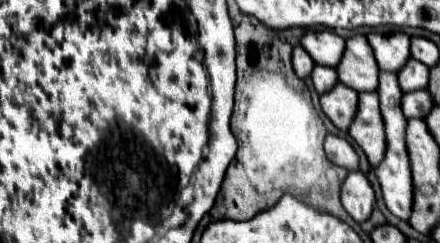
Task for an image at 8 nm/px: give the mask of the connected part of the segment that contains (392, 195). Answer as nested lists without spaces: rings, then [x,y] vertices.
[[[380,72],[380,74],[378,74],[376,94],[378,94],[378,98],[380,98],[380,114],[382,114],[384,128],[386,128],[386,154],[384,154],[384,160],[378,164],[378,168],[374,168],[374,174],[376,174],[378,184],[380,184],[380,192],[382,192],[384,206],[386,206],[396,218],[408,220],[408,218],[410,218],[410,210],[412,210],[412,186],[410,186],[410,166],[408,166],[406,144],[404,144],[406,118],[402,118],[402,110],[400,110],[402,92],[398,90],[396,74]]]

